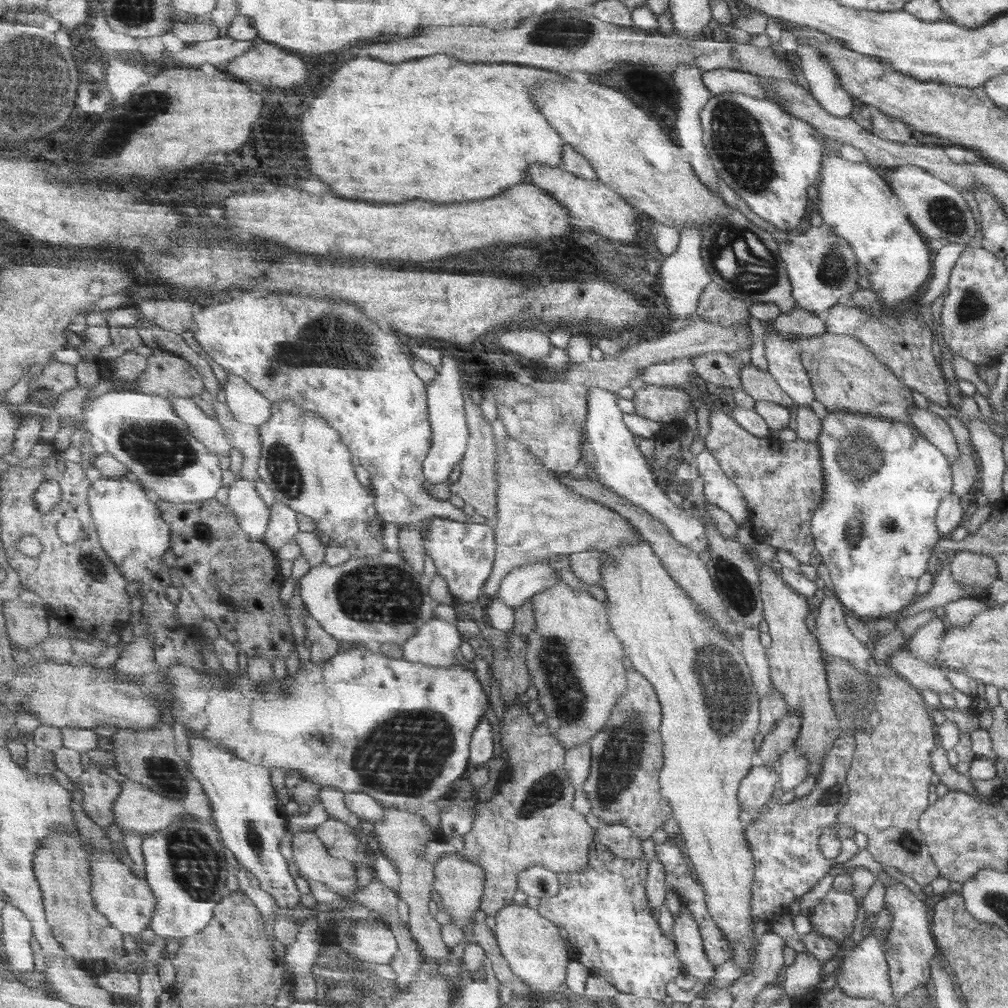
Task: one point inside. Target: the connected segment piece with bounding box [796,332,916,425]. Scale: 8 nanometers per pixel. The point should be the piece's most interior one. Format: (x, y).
(844, 375)

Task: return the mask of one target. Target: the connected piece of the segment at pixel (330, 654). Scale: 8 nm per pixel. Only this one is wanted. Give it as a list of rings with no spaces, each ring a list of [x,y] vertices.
[[[306,604],[304,608],[306,608],[306,613],[302,613],[302,618],[304,618],[304,624],[308,626],[309,639],[313,642],[309,647],[312,660],[316,664],[326,664],[343,652],[344,647],[340,640],[334,638],[322,627],[322,624],[310,613]]]

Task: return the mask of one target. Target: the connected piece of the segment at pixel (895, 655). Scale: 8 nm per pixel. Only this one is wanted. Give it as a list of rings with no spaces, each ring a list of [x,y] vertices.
[[[894,648],[888,663],[898,676],[920,692],[930,690],[940,695],[940,693],[952,694],[955,690],[944,670],[914,657],[902,648]]]

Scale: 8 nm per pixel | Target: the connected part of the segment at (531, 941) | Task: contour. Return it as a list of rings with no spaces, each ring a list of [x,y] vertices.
[[[510,904],[499,912],[496,920],[496,934],[500,946],[515,973],[541,995],[566,991],[569,964],[573,959],[566,948],[564,936],[560,934],[561,926],[529,904]]]

